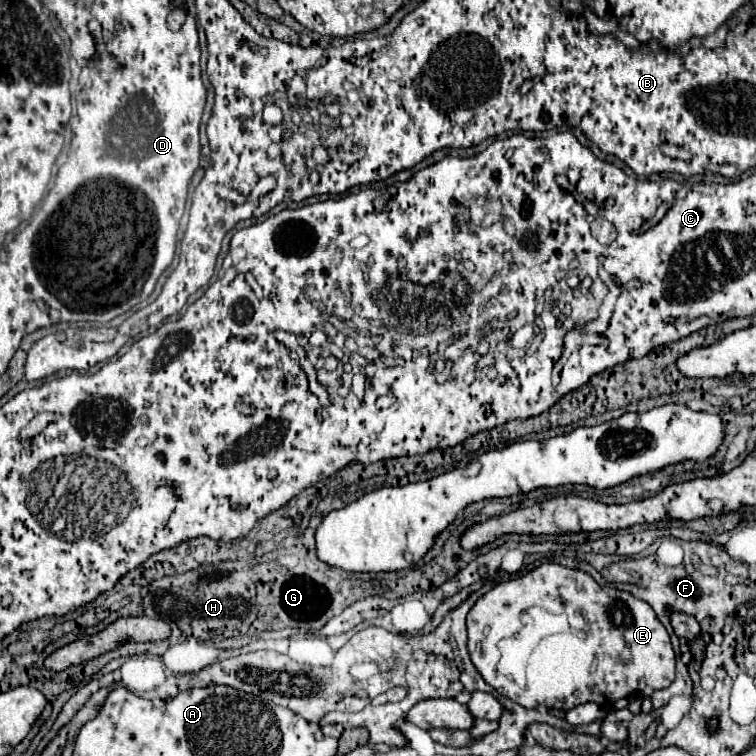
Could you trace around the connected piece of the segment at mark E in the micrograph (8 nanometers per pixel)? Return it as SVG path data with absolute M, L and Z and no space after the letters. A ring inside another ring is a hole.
M541 564L523 578L497 584L471 608L467 630L469 656L483 680L525 708L545 706L567 712L587 702L607 706L619 698L641 694L647 686L651 690L667 688L675 680L671 640L653 608L629 592L597 584L583 570L559 564Z

